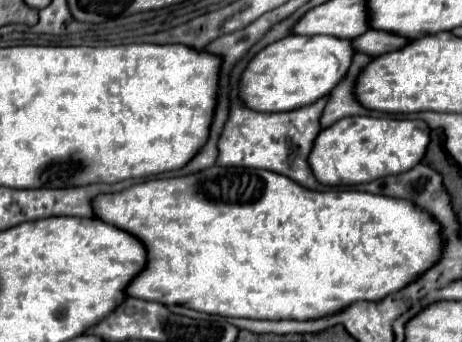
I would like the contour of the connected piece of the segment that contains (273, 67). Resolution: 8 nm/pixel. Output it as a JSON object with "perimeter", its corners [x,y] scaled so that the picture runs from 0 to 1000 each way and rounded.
{"perimeter":[[[628,99],[558,152],[524,216],[519,287],[558,327],[606,327],[667,310],[710,281],[745,234],[771,146],[762,117],[727,105],[645,105]]]}

